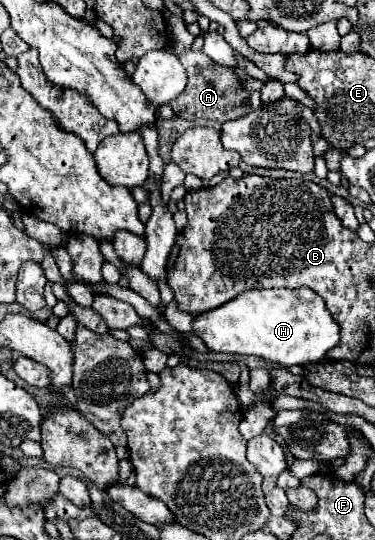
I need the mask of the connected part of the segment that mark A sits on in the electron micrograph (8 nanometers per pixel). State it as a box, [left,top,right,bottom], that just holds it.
[170,50,262,124]

